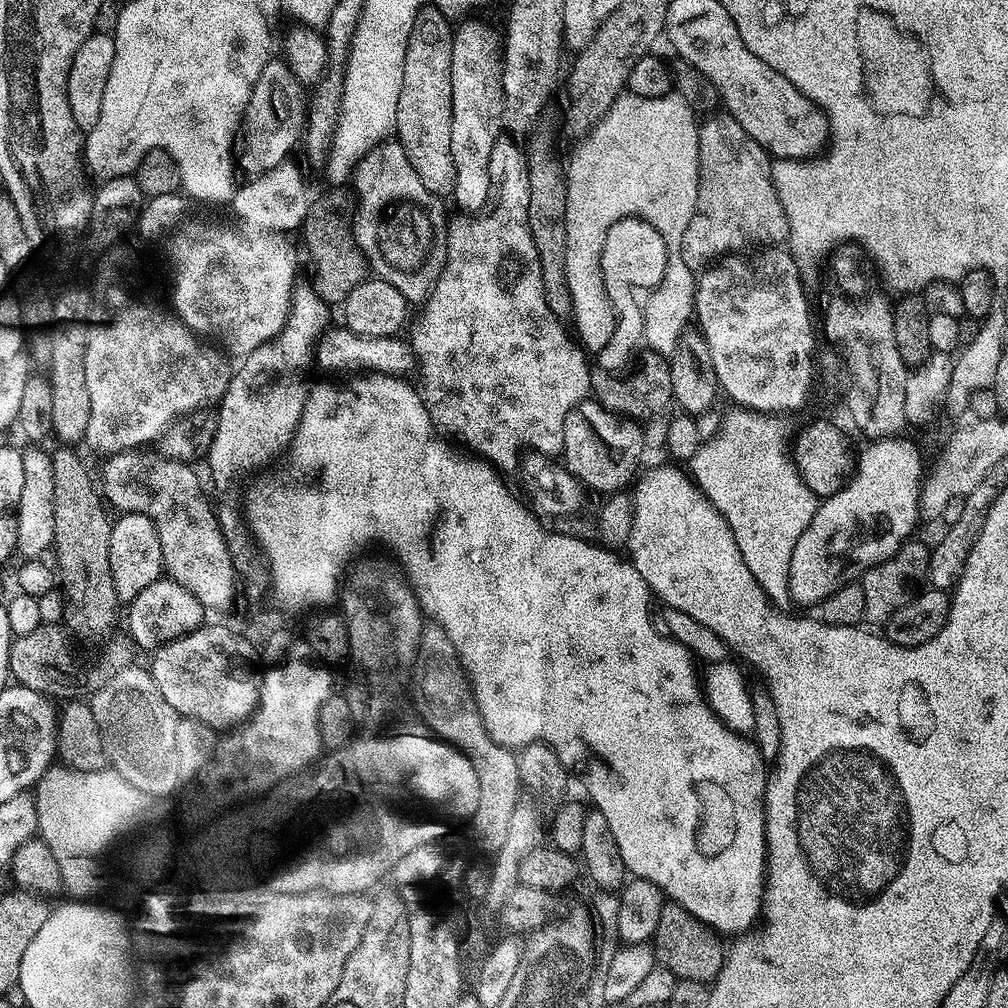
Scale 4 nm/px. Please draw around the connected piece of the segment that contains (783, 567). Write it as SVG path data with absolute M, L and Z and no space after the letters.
M732 410L724 420L720 433L716 437L705 439L700 445L698 454L690 462L690 476L696 486L704 492L709 502L726 518L730 530L734 534L734 542L738 542L738 550L742 550L742 558L754 574L758 586L777 606L788 606L794 600L792 583L792 567L790 560L794 558L794 546L798 546L798 538L802 538L804 525L814 518L818 497L816 497L798 474L792 462L786 440L780 437L780 428L773 417L751 410Z

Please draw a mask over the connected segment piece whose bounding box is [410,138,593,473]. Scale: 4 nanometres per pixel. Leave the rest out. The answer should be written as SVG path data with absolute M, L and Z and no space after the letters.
M501 138L497 140L494 150L490 154L490 194L488 195L488 203L483 209L482 214L475 217L476 220L473 224L468 224L460 233L449 235L448 238L448 263L445 264L442 274L436 279L436 284L432 288L431 294L428 295L428 299L423 301L422 309L424 308L424 314L421 316L420 321L416 324L416 329L413 330L412 336L410 336L410 343L412 345L412 350L416 355L416 360L418 363L418 370L424 374L424 388L422 387L422 395L424 398L424 405L428 411L428 417L432 420L433 429L445 432L443 435L457 436L464 444L469 444L473 448L475 455L477 457L483 458L487 463L495 466L501 473L508 472L512 467L517 464L521 459L520 448L532 448L533 453L543 454L546 457L555 457L557 454L563 453L564 450L564 427L566 426L566 414L570 414L570 410L574 410L576 404L583 404L585 400L589 399L590 389L592 387L593 373L588 372L588 364L584 361L584 356L586 357L586 352L583 347L580 347L574 340L573 342L568 338L565 330L560 326L562 324L561 319L552 313L550 306L546 306L546 294L542 294L542 272L538 266L538 250L534 250L534 238L530 238L530 226L528 225L528 207L530 206L530 178L528 177L528 162L523 151L520 152L512 144L507 144L507 139Z

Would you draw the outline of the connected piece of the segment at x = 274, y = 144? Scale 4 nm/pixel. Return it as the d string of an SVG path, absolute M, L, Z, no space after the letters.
M270 58L258 74L244 107L242 136L244 149L238 152L238 168L249 172L249 177L264 176L274 166L285 163L292 147L299 145L304 131L306 92L283 59Z

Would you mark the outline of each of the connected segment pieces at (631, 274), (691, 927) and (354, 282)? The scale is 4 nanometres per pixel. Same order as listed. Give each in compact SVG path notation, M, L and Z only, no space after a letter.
M623 216L618 222L614 222L614 226L606 230L600 269L604 289L612 303L614 323L608 333L606 346L595 353L594 360L600 363L599 369L603 373L620 374L629 367L627 359L632 353L639 353L646 340L646 308L645 305L644 308L640 305L636 295L643 288L659 288L662 278L668 272L668 251L660 229L652 225L652 221L638 216Z
M665 902L658 914L658 926L650 944L654 949L655 963L673 972L677 980L708 984L716 979L724 965L726 944L719 939L723 940L707 924L694 918L694 914L690 914L683 906Z
M328 190L332 192L328 192L325 194L321 200L313 199L311 203L308 205L308 213L306 214L306 218L304 219L304 223L302 225L302 237L304 236L304 244L302 240L302 248L308 251L308 260L312 263L312 286L310 286L311 291L314 293L317 300L323 301L325 304L329 306L340 306L343 305L344 299L346 298L346 294L350 294L350 290L354 290L354 286L358 286L361 282L366 278L366 265L364 262L364 256L361 255L359 249L356 247L356 243L354 242L354 238L352 237L352 230L349 224L349 221L346 219L346 212L344 216L344 196L340 193L340 190Z

